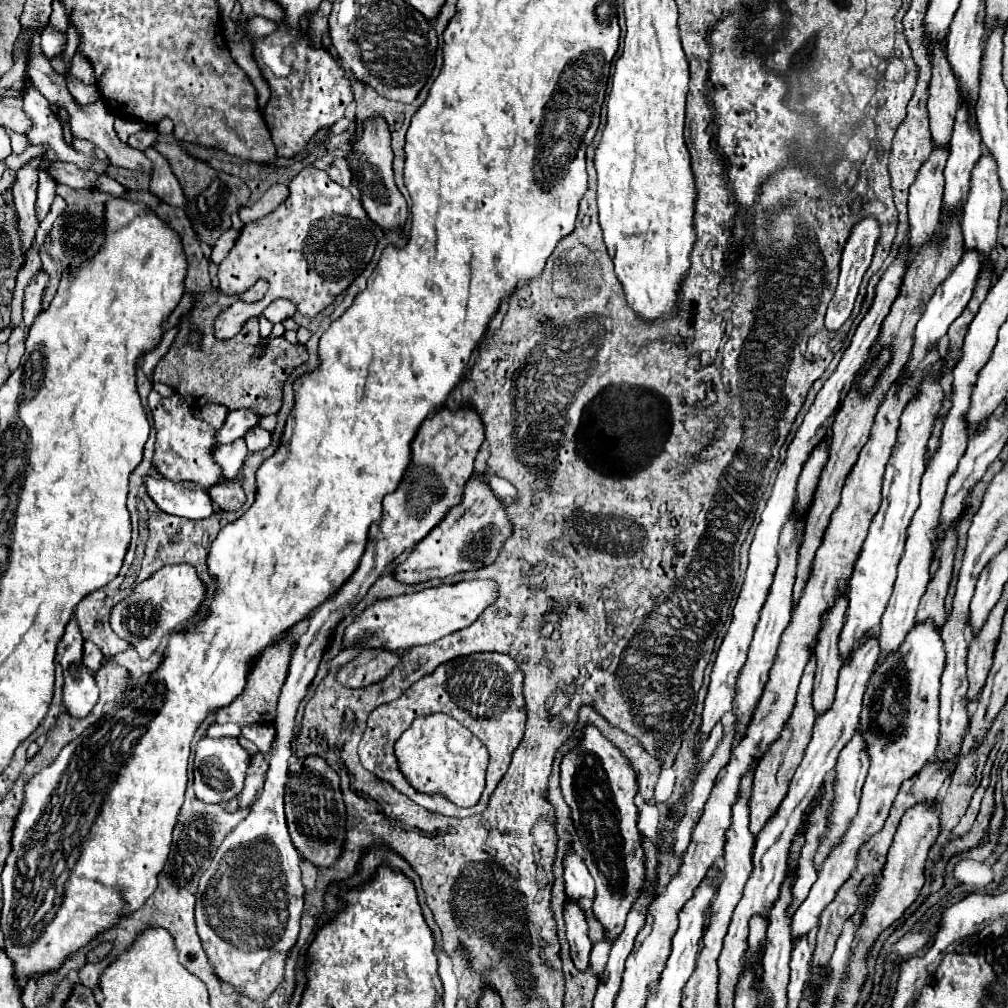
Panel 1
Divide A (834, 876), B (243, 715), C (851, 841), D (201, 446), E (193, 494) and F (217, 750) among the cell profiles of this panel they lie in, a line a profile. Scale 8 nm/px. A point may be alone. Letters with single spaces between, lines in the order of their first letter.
A C
B
D
E
F

